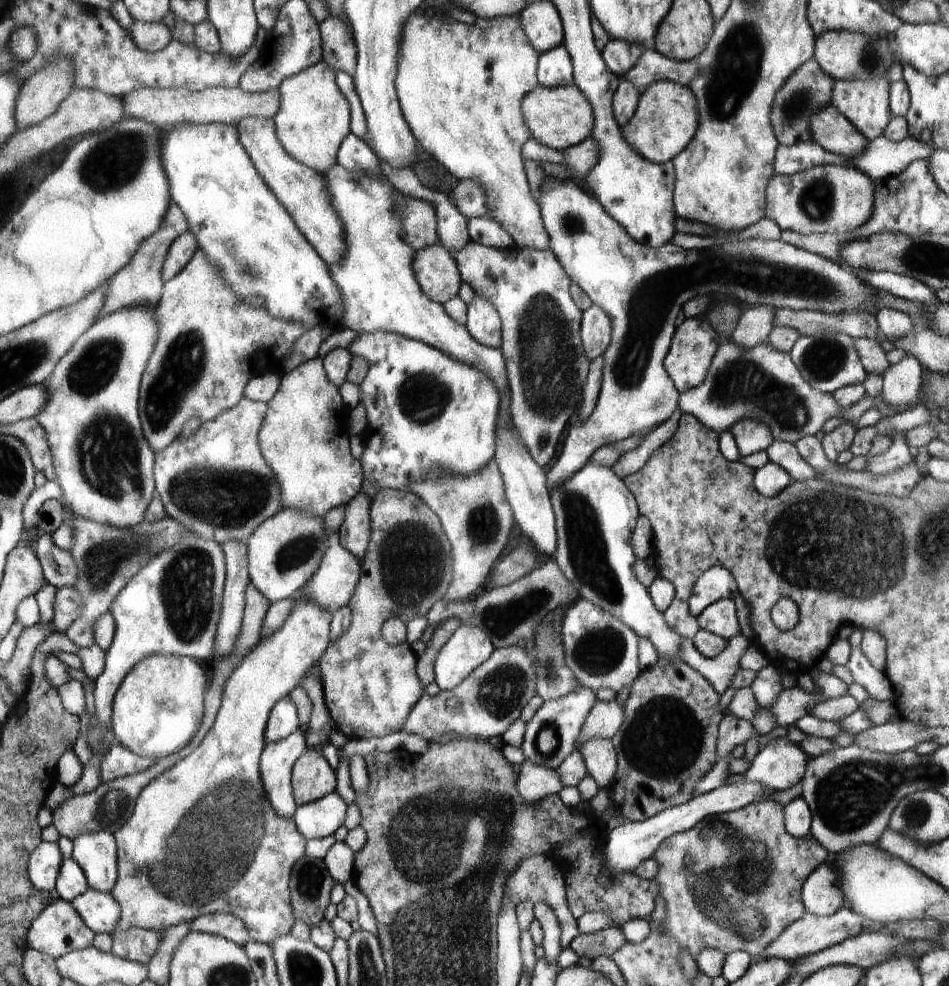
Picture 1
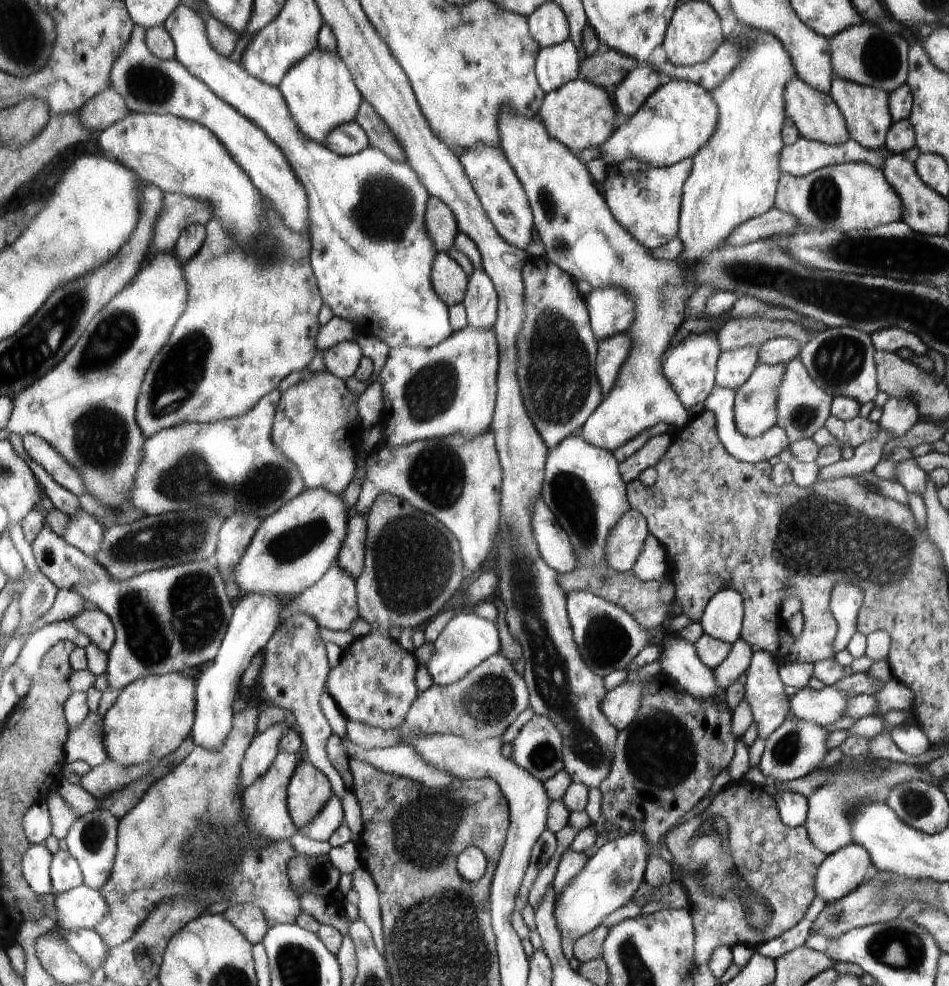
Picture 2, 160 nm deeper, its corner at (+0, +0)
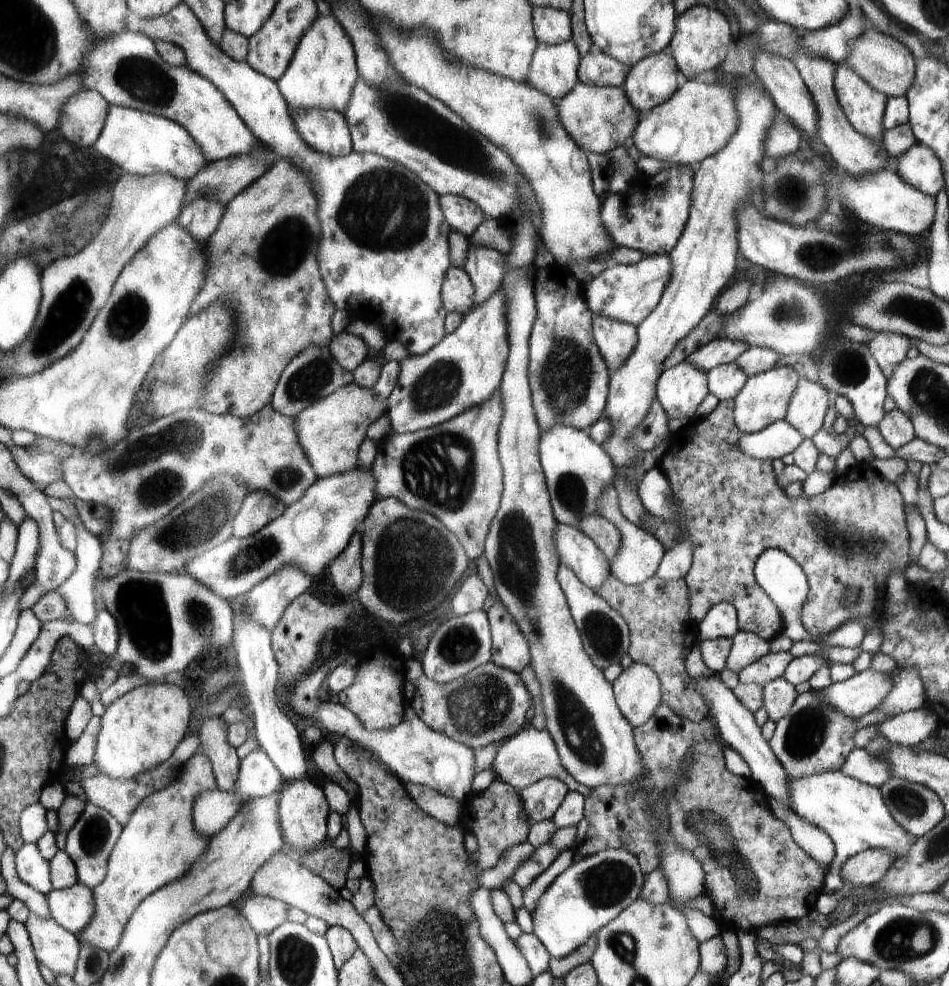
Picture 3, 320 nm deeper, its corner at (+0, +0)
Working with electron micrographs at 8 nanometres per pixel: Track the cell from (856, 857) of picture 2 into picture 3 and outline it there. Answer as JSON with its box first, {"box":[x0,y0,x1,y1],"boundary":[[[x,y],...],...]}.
{"box":[840,849,897,887],"boundary":[[[866,849],[862,853],[855,854],[840,869],[840,883],[845,884],[846,881],[855,885],[866,885],[874,887],[877,882],[883,880],[887,871],[895,864],[897,856],[886,849]]]}

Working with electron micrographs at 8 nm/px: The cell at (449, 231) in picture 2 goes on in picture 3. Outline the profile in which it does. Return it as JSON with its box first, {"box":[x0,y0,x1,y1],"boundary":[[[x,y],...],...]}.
{"box":[440,195,488,238],"boundary":[[[440,195],[441,209],[455,230],[470,238],[471,234],[488,220],[485,212],[474,201],[463,196]]]}

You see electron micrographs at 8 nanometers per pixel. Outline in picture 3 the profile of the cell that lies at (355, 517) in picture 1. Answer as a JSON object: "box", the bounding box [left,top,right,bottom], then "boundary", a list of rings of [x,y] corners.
{"box":[327,528,363,598],"boundary":[[[359,528],[347,548],[327,566],[330,584],[334,586],[338,598],[351,598],[358,594],[363,584],[360,564],[363,564],[363,536],[360,536]]]}

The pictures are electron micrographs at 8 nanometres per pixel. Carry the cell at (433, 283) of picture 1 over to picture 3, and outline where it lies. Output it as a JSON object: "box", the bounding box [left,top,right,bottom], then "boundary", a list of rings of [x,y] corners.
{"box":[442,267,475,314],"boundary":[[[462,267],[449,270],[442,286],[442,301],[447,313],[468,314],[475,304],[475,287]]]}

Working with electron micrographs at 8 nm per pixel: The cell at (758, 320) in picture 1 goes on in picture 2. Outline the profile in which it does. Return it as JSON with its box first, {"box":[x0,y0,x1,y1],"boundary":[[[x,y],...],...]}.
{"box":[715,347,757,389],"boundary":[[[742,347],[722,352],[715,372],[716,384],[725,389],[740,388],[756,368],[757,348]]]}

